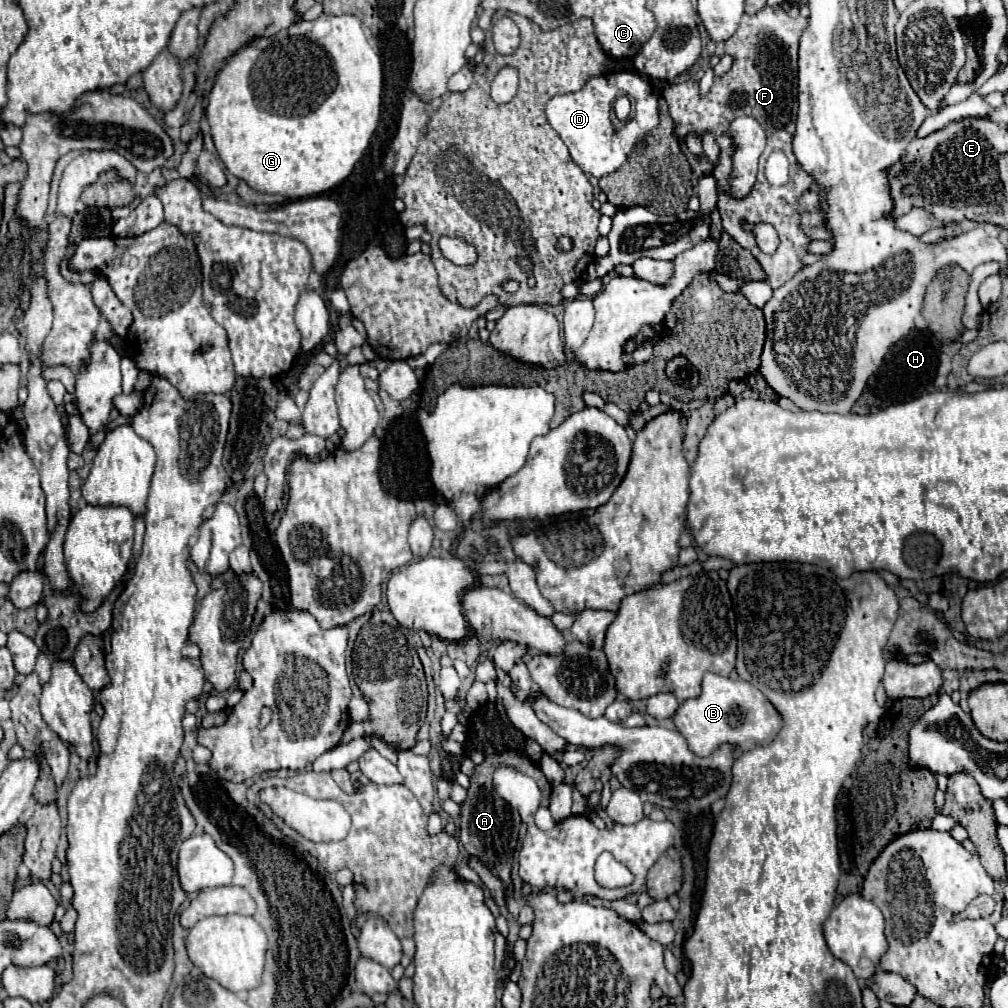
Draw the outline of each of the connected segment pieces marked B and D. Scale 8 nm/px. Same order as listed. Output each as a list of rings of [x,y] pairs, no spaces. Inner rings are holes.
[[[707,672],[703,676],[701,696],[683,702],[673,716],[673,722],[677,730],[687,738],[691,752],[697,756],[709,756],[717,746],[725,742],[737,744],[741,750],[767,746],[783,726],[779,712],[761,690],[741,678],[731,680],[715,672]]]
[[[615,72],[607,76],[595,76],[591,78],[581,90],[571,94],[553,96],[547,104],[547,120],[553,126],[553,130],[561,136],[561,140],[567,144],[571,158],[575,164],[589,176],[601,178],[605,174],[615,172],[621,168],[629,154],[635,152],[637,144],[643,142],[659,124],[659,94],[653,90],[653,86],[641,78],[635,72]],[[619,96],[629,96],[637,102],[641,108],[641,123],[630,119],[620,130],[615,130],[611,124],[611,102]]]

